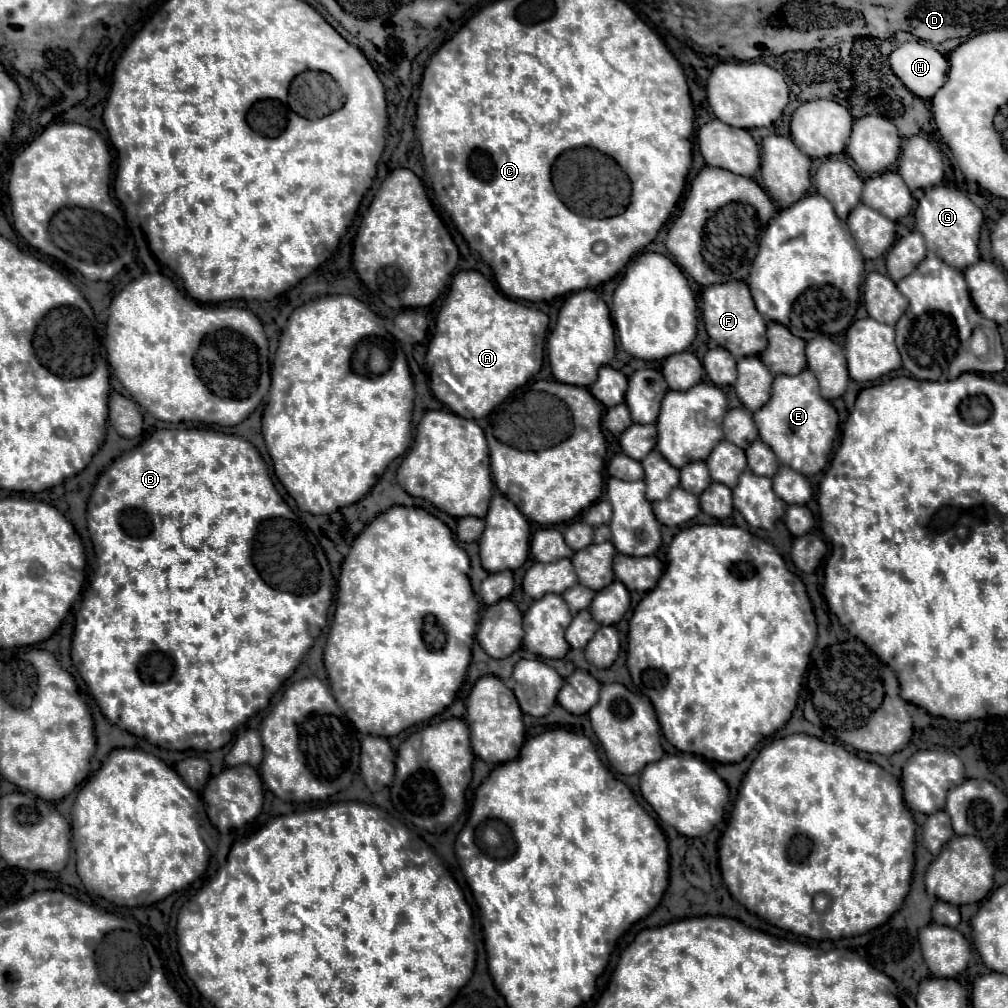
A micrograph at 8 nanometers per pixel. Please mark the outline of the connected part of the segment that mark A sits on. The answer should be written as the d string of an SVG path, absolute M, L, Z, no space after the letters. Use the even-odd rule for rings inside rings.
M459 271L453 277L447 299L437 315L437 337L433 335L427 348L425 364L433 395L459 417L481 419L489 415L505 397L509 397L509 393L513 393L513 389L519 389L539 373L547 325L549 317L543 311L523 307L501 295L479 271Z

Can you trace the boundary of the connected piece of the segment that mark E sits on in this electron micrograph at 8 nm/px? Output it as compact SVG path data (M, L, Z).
M809 369L793 377L777 375L769 403L763 405L753 419L757 423L761 441L773 449L783 465L797 469L801 475L815 475L827 465L839 417L835 407L819 395L819 383Z

